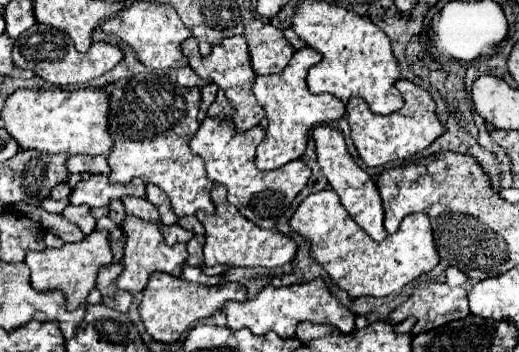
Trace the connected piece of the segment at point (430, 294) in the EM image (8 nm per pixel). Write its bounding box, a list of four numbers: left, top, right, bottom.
[391,282,469,334]

